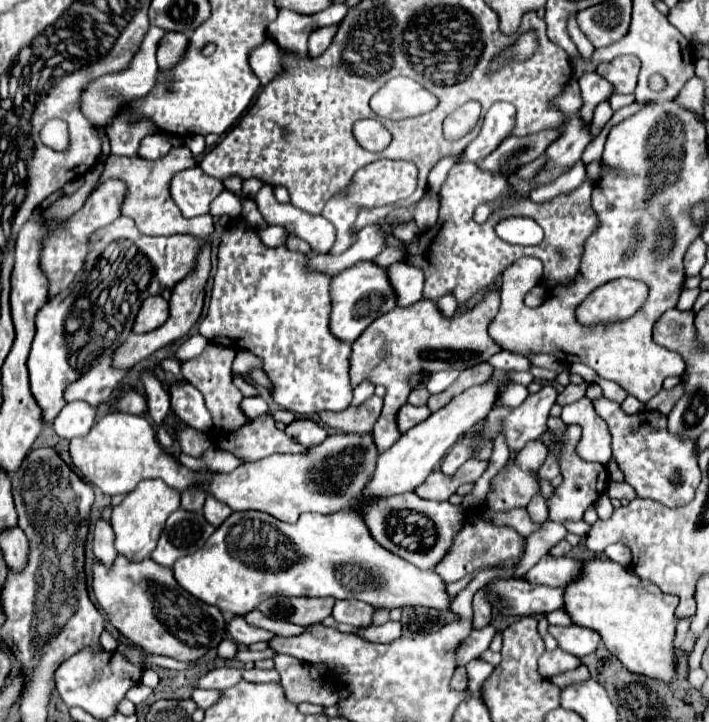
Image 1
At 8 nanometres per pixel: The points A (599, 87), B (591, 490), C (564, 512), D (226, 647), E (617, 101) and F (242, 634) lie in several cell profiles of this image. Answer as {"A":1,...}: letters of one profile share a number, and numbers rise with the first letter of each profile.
{"A":1,"B":2,"C":2,"D":3,"E":4,"F":5}

